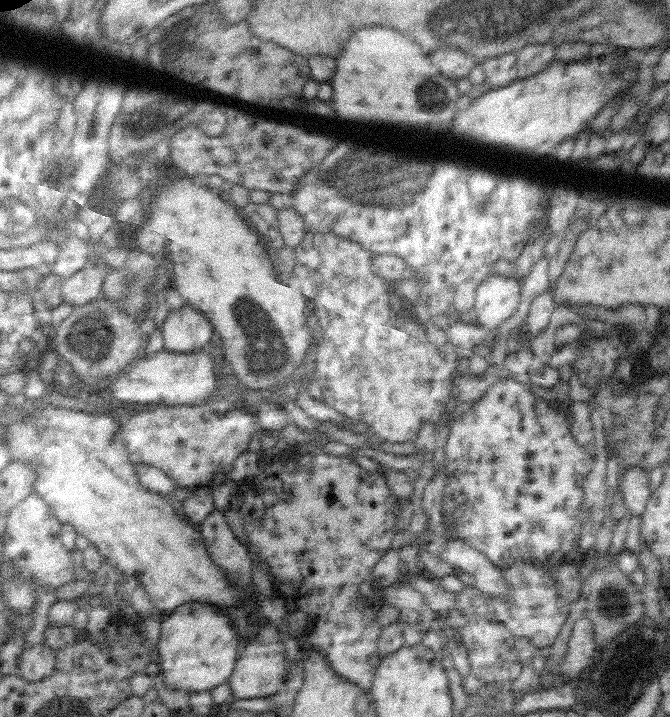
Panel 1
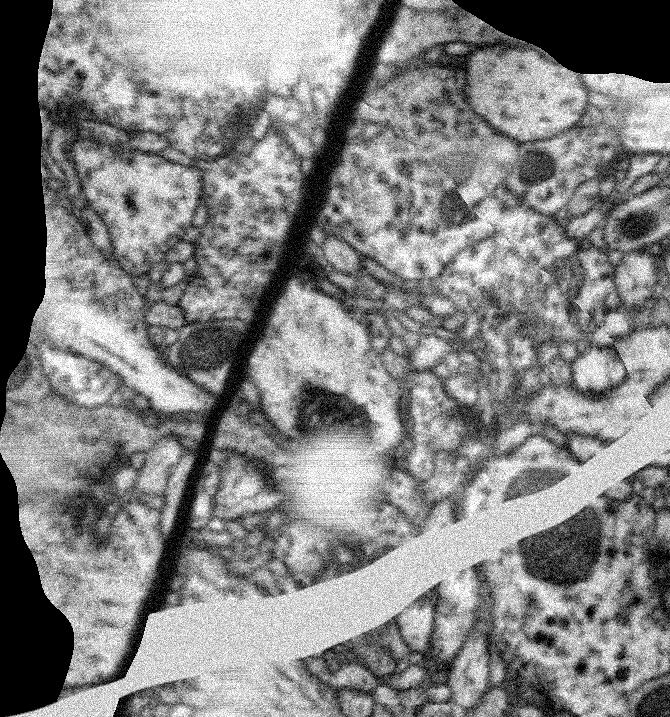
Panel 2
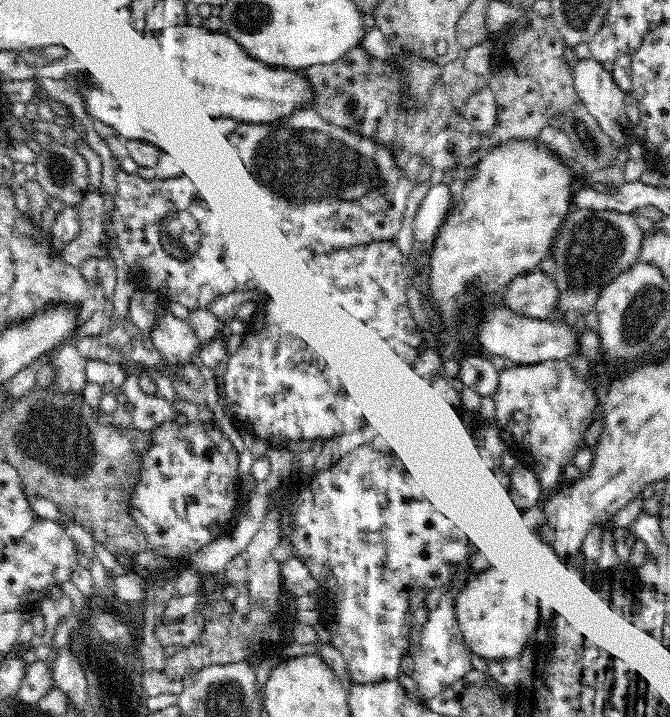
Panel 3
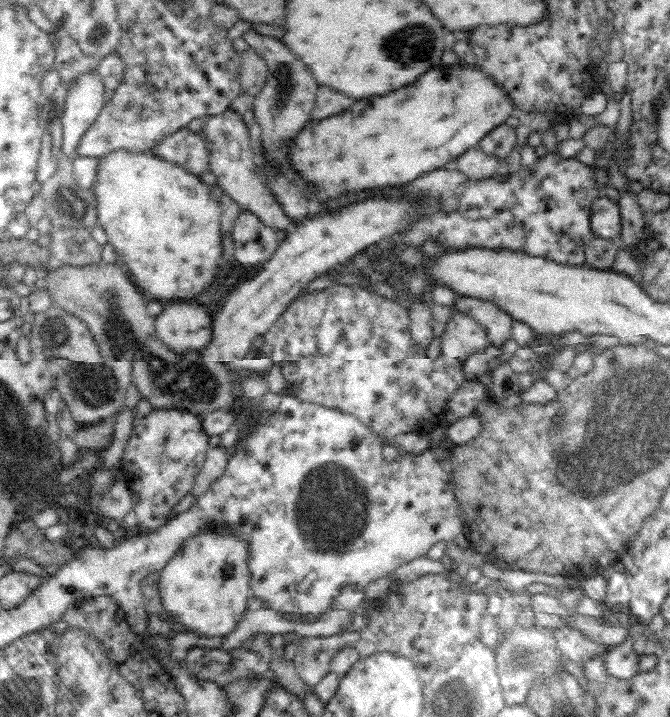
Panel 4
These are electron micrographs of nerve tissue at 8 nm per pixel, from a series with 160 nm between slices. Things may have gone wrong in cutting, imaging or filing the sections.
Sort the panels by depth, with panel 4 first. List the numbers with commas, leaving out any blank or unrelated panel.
4, 3, 1, 2

